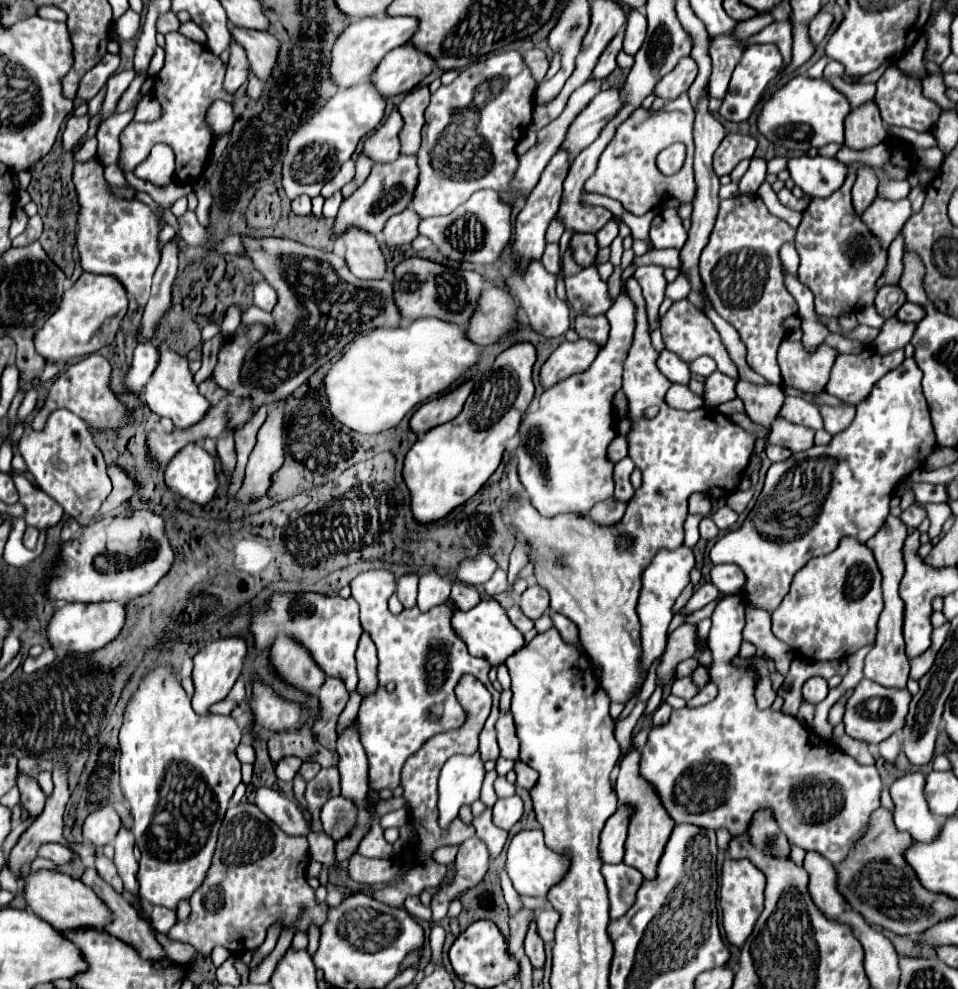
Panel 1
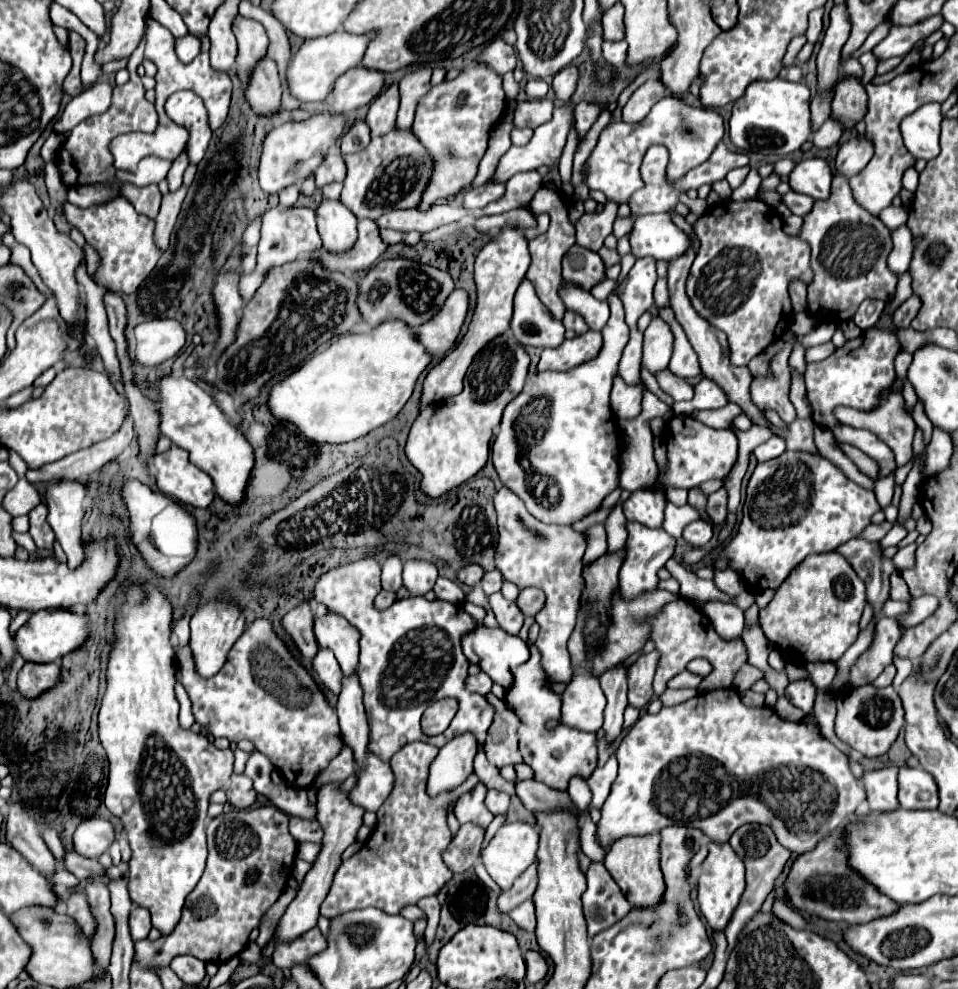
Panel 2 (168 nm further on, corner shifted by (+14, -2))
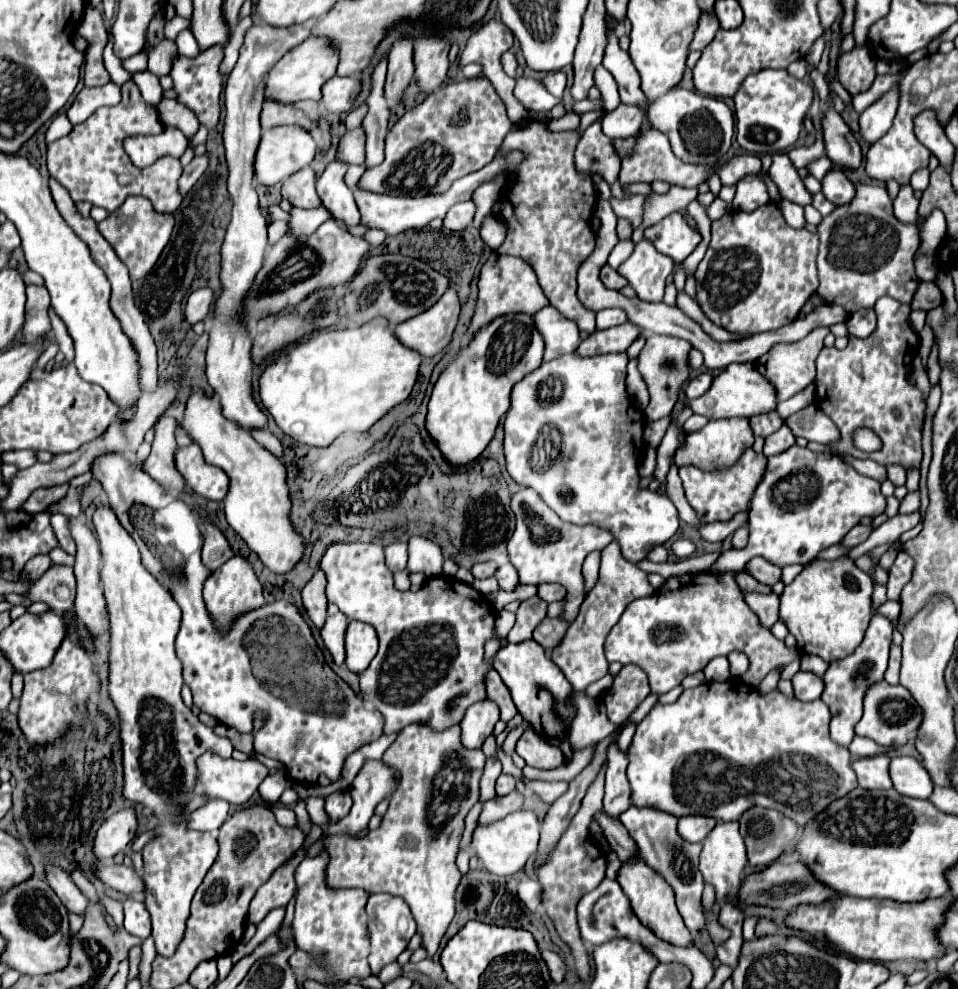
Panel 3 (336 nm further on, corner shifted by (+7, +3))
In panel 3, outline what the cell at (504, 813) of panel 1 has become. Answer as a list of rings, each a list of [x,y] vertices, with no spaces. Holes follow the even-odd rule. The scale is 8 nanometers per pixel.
[[[500,775],[496,781],[496,795],[506,795],[516,787],[516,779],[512,775]]]

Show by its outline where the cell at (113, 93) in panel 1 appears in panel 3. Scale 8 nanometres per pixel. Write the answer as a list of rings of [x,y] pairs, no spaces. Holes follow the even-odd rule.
[[[128,81],[126,89],[122,91],[122,101],[116,107],[96,109],[96,113],[92,113],[84,123],[74,125],[70,135],[48,143],[48,171],[70,191],[74,201],[90,201],[92,205],[104,207],[112,213],[128,195],[142,195],[152,201],[156,211],[174,213],[182,201],[178,191],[178,179],[182,173],[180,161],[164,155],[160,161],[138,169],[124,151],[126,137],[156,135],[162,131],[164,125],[158,117],[158,111],[144,103],[138,85]]]

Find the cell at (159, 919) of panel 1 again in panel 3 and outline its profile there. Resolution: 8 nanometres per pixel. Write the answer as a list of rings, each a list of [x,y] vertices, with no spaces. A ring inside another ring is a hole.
[[[134,899],[124,901],[124,929],[140,939],[150,937],[150,913],[144,903]]]

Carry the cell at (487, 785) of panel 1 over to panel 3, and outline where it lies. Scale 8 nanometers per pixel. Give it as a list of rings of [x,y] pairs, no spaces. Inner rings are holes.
[[[414,723],[402,729],[400,737],[390,745],[382,761],[402,773],[400,785],[392,795],[390,807],[378,831],[368,831],[364,837],[330,835],[326,841],[330,853],[330,865],[326,871],[328,885],[332,889],[362,887],[370,893],[390,893],[402,897],[414,915],[416,933],[422,937],[420,947],[426,949],[426,959],[432,959],[454,917],[454,893],[462,877],[454,861],[464,833],[464,817],[480,799],[480,777],[486,757],[482,749],[464,749],[464,745],[460,745],[460,725],[452,725],[436,733],[426,725]]]

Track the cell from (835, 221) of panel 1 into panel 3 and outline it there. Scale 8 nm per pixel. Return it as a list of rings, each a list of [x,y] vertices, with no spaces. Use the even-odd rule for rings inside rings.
[[[856,185],[856,197],[852,203],[836,207],[828,217],[818,225],[820,247],[816,257],[818,267],[818,295],[830,305],[842,305],[848,313],[856,313],[860,309],[872,307],[882,295],[890,295],[896,301],[910,303],[920,279],[914,275],[914,265],[910,265],[914,253],[920,247],[920,235],[916,225],[904,225],[896,221],[892,213],[892,199],[884,187]]]

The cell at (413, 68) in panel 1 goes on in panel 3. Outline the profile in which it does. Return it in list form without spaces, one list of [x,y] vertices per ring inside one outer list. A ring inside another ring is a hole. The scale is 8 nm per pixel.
[[[332,77],[324,83],[320,105],[328,113],[348,113],[354,97],[360,93],[360,79],[356,77]]]

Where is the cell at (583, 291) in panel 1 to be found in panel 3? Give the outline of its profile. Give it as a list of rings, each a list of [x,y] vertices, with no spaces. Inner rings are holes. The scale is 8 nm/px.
[[[602,309],[596,313],[596,327],[598,329],[608,329],[616,327],[628,321],[628,315],[624,315],[622,309]]]

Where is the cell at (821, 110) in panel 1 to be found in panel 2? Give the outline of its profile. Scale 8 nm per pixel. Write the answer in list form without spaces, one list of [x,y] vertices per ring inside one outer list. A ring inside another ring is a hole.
[[[757,80],[735,102],[729,120],[731,142],[747,152],[761,152],[765,156],[783,156],[799,150],[813,134],[811,126],[811,92],[803,82]]]

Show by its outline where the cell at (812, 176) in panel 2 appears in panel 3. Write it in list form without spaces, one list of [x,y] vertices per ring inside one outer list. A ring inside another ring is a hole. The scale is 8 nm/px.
[[[832,169],[822,179],[822,193],[828,201],[840,207],[840,205],[848,205],[854,199],[856,185],[844,173],[840,173],[840,169]]]

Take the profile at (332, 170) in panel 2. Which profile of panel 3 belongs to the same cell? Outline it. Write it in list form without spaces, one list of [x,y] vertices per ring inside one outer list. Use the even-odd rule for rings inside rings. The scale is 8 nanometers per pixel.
[[[362,127],[350,129],[342,135],[336,157],[340,161],[346,161],[348,165],[362,165],[364,163],[364,143],[366,143],[364,129]]]

